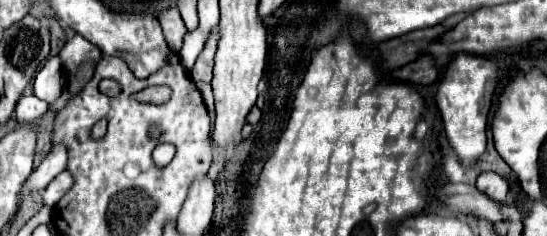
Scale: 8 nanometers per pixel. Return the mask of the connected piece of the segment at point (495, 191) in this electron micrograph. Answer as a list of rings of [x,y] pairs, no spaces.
[[[483,172],[477,178],[477,188],[489,192],[489,196],[493,196],[495,200],[505,200],[507,192],[509,192],[509,184],[503,176],[499,176],[497,172]]]

